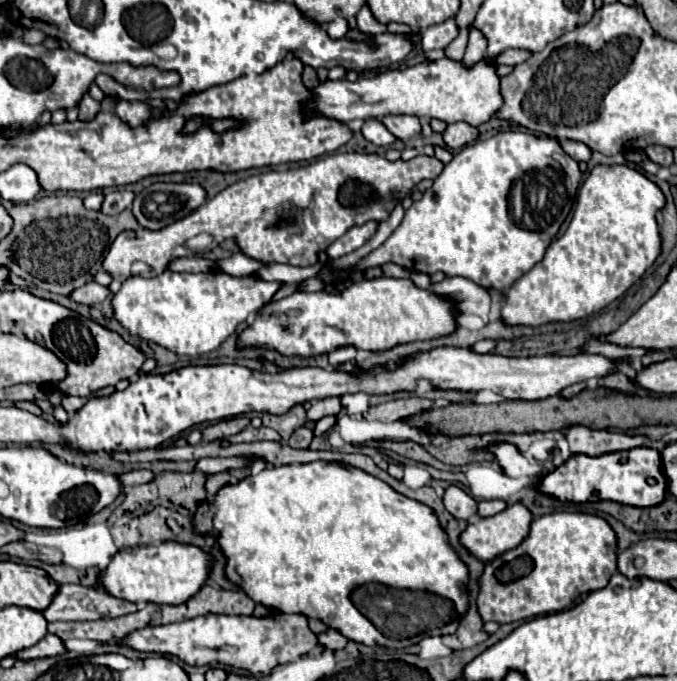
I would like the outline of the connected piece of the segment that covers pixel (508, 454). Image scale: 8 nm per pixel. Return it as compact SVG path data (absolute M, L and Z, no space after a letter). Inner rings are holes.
M496 444L490 446L488 450L492 450L496 454L498 464L502 466L502 470L510 476L510 478L520 478L520 476L536 476L540 474L540 466L532 466L524 454L520 454L516 450L516 446L512 444Z

